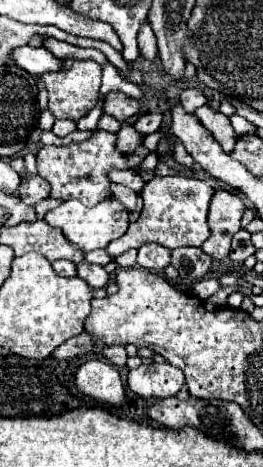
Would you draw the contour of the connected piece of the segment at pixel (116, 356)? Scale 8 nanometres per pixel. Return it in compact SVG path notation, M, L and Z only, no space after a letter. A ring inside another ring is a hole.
M122 345L104 347L104 349L102 349L102 355L104 355L112 365L120 365L120 367L124 367L124 365L126 365L126 359L128 359L128 355L126 355L126 351L124 351Z

